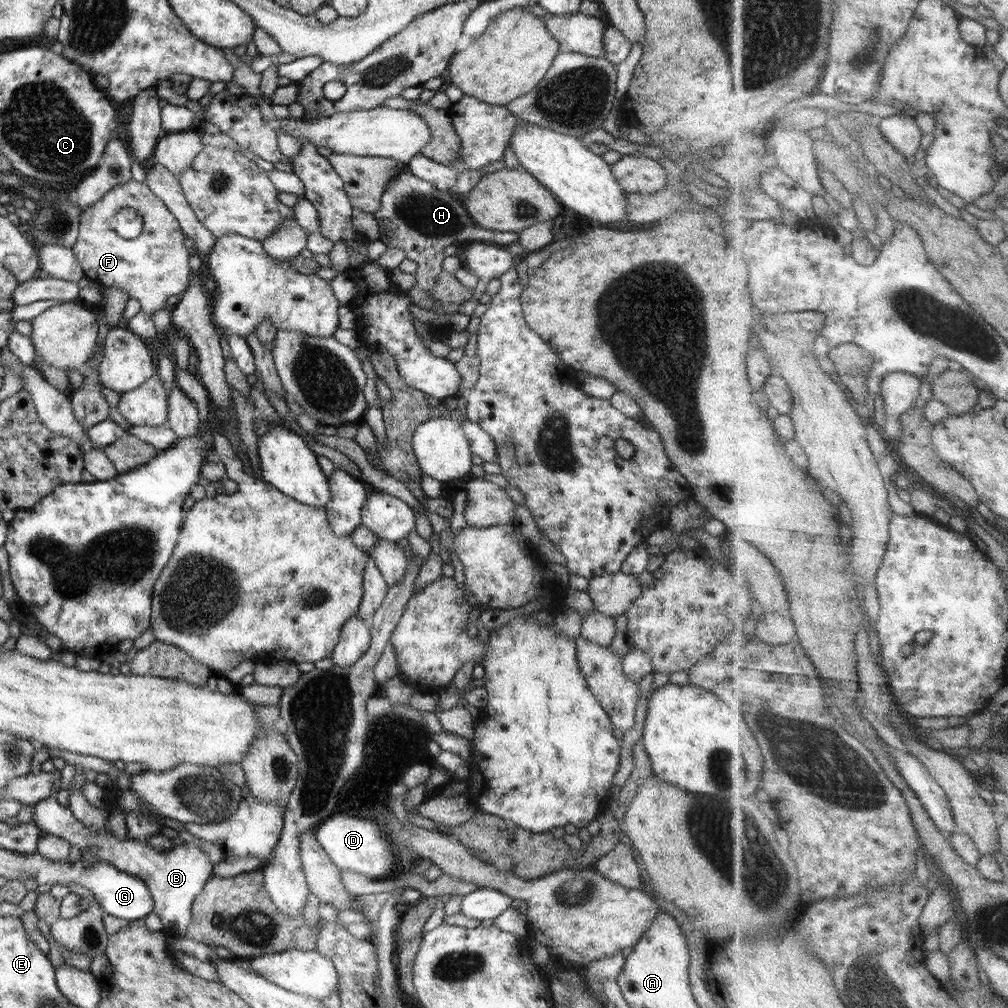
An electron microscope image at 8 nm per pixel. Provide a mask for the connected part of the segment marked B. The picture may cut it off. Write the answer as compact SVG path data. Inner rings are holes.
M55 794L46 800L32 804L34 806L33 823L39 826L43 834L59 836L72 846L77 846L81 854L91 852L102 862L113 864L120 872L140 878L152 896L153 912L162 920L163 928L183 937L192 920L192 904L202 892L202 888L213 877L213 864L209 856L195 843L175 845L166 852L160 852L143 842L134 839L119 840L110 829L95 831L78 820L72 811L56 801Z

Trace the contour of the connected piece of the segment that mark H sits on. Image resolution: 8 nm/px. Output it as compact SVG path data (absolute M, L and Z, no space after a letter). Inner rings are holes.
M401 171L391 179L381 197L381 205L376 217L380 238L389 248L401 248L407 258L418 264L417 285L422 290L431 290L442 274L443 260L447 257L444 248L464 240L482 241L508 247L519 240L519 235L482 228L469 217L461 198L452 196L450 191L440 191L428 181L422 180L409 171Z

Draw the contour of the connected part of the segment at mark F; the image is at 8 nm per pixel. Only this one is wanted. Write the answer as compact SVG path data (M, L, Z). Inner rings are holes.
M132 179L85 208L79 218L78 238L71 249L88 278L105 287L125 290L130 299L138 300L142 311L153 314L167 307L167 298L188 288L192 272L188 258L192 250L184 245L184 232L174 213L146 185ZM128 208L136 210L143 220L142 232L130 240L120 236L110 222L117 212Z

